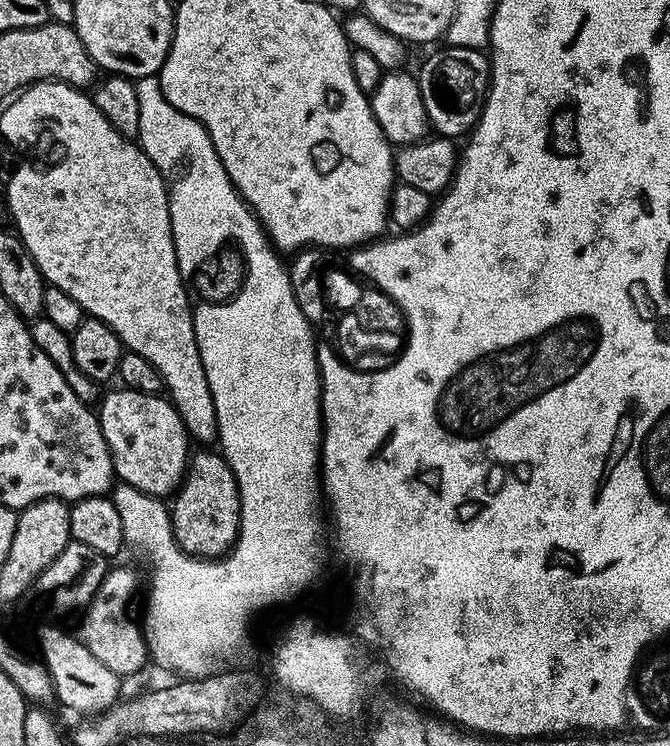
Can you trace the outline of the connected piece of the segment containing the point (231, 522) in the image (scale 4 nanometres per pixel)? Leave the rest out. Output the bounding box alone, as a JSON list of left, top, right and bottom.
[171,450,240,558]

